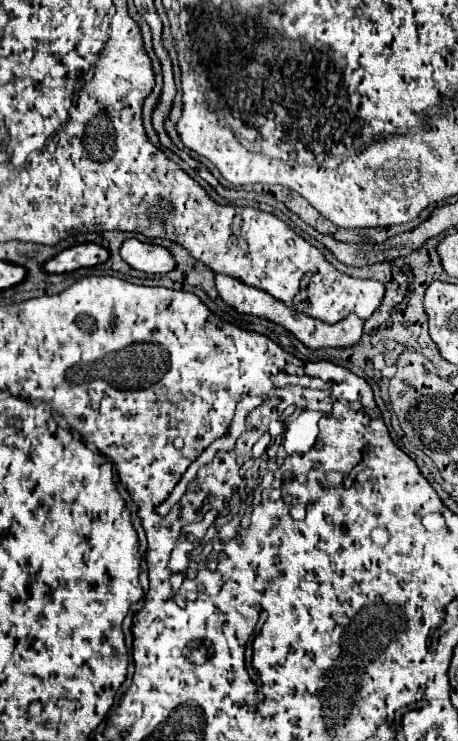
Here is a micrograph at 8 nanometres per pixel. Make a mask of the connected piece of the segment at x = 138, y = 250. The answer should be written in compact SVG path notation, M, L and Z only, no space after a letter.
M127 239L121 245L121 257L139 271L145 273L169 273L175 269L175 257L169 249L139 239Z

